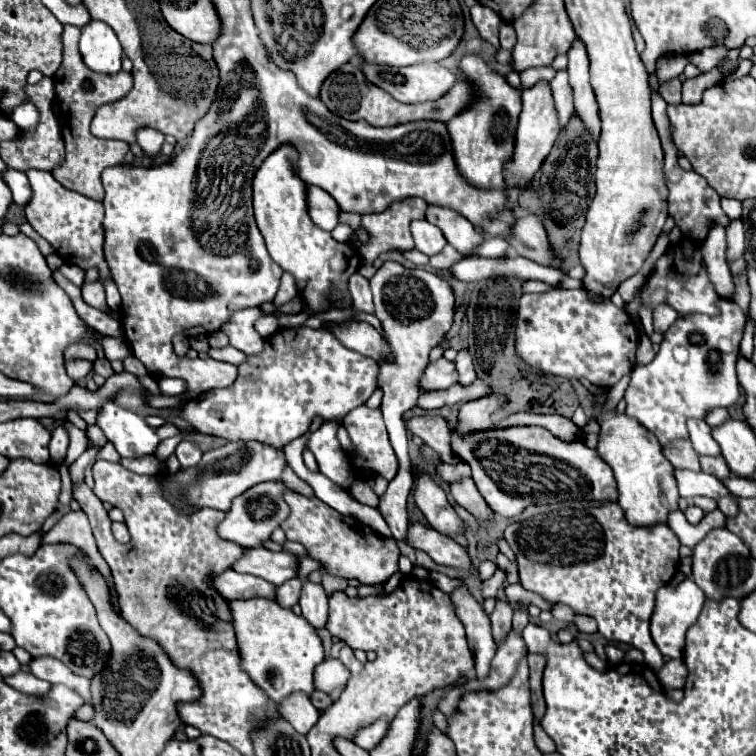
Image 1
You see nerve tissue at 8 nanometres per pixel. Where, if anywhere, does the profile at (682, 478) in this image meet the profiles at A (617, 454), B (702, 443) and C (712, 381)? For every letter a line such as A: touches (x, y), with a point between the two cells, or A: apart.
A: touches (676, 483)
B: apart
C: apart

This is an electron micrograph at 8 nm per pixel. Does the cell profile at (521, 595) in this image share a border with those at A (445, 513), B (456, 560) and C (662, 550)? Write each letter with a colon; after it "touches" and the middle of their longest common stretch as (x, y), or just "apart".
A: apart
B: apart
C: touches (535, 593)

